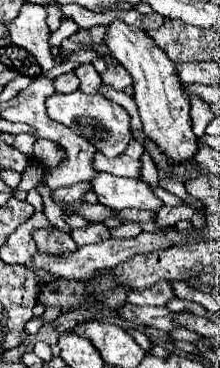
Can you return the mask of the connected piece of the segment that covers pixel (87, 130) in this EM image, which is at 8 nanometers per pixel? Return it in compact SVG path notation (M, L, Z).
M75 91L69 95L53 93L47 97L47 115L53 121L71 127L75 133L79 133L87 141L93 141L97 151L101 151L107 157L115 157L123 153L127 143L131 141L131 131L129 131L131 117L121 105L105 99L103 95L85 95L81 91Z

